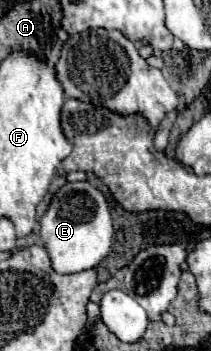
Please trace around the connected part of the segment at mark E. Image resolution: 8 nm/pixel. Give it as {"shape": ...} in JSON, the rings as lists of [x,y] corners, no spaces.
{"shape":[[[66,182],[52,198],[40,220],[40,238],[48,250],[52,270],[58,274],[74,274],[96,268],[110,252],[114,228],[104,194],[90,182]]]}

